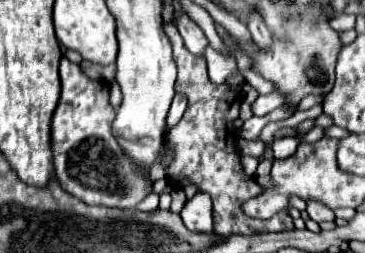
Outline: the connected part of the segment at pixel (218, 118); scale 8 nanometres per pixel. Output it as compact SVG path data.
M164 21L164 33L172 41L174 49L174 61L178 67L178 79L176 79L176 91L184 93L188 97L188 109L180 123L172 127L166 135L168 141L168 153L172 161L168 163L166 177L174 185L196 185L198 191L208 193L214 203L214 233L216 235L260 235L260 233L282 233L292 231L292 217L288 211L276 213L272 219L252 219L246 217L240 207L246 199L256 197L262 187L256 183L254 177L246 175L240 153L236 151L236 129L234 121L238 119L240 109L240 95L234 95L228 91L226 85L214 85L208 79L206 71L206 59L188 55L182 37L174 23Z

